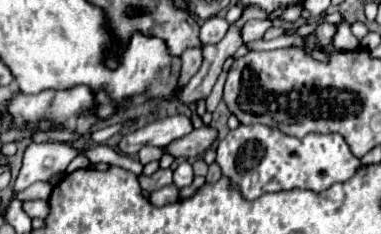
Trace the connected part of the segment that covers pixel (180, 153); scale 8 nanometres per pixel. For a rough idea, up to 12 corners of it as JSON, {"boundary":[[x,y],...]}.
{"boundary":[[200,127],[170,143],[174,157],[200,157],[216,141],[218,129]]}

